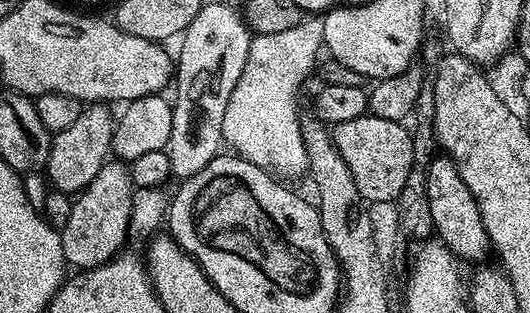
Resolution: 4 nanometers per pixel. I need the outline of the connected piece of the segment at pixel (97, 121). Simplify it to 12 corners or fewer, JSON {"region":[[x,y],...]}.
{"region":[[90,103],[53,134],[44,173],[77,195],[111,156],[115,114]]}

